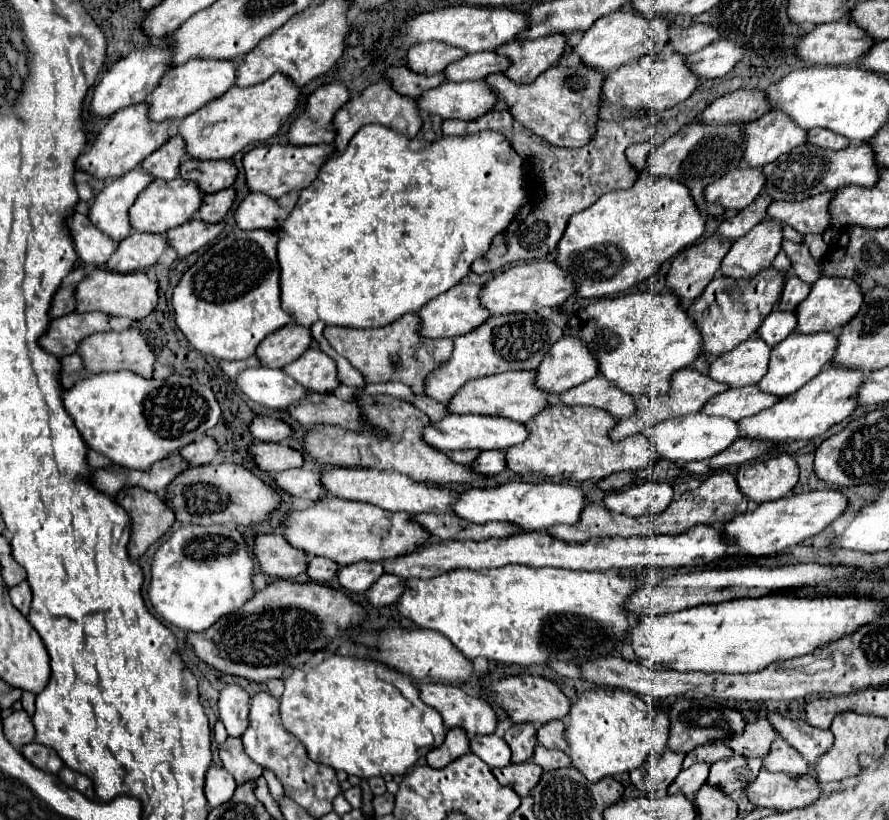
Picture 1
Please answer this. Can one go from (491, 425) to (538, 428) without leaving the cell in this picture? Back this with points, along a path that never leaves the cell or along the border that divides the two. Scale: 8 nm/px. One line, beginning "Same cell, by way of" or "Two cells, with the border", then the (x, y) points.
Two cells, with the border (506, 451), (506, 449), (509, 449), (511, 446), (521, 444), (521, 442), (524, 442), (529, 437), (529, 429), (526, 423)

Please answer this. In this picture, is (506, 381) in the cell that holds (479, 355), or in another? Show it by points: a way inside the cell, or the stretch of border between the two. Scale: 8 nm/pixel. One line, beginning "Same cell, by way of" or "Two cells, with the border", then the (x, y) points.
Two cells, with the border (448, 405), (455, 397), (455, 394), (471, 380), (500, 374), (501, 372), (536, 370)

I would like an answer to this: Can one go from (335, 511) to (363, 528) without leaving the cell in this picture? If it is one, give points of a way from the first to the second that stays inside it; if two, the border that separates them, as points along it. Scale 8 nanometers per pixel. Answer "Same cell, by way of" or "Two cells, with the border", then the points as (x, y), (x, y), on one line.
Same cell, by way of (347, 525)

